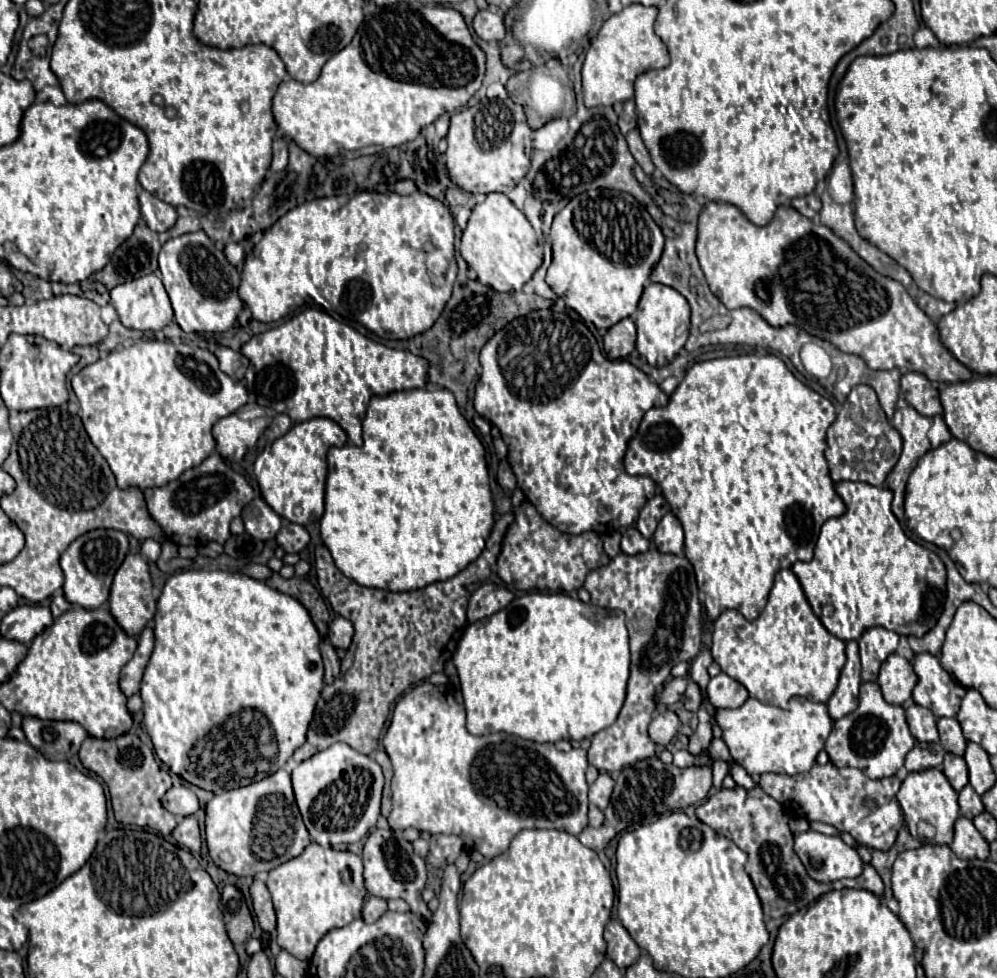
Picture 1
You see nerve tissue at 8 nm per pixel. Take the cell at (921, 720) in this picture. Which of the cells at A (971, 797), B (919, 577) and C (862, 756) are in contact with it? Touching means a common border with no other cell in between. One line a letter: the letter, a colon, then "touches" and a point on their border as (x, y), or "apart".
A: apart
B: apart
C: touches (908, 724)

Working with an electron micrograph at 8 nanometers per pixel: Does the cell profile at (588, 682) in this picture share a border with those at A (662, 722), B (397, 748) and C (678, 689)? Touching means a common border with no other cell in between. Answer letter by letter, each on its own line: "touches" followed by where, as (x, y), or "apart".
A: apart
B: touches (499, 731)
C: apart

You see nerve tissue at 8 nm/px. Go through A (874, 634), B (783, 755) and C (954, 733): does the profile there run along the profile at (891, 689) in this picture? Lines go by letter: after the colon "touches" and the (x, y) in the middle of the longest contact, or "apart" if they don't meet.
A: touches (880, 665)
B: apart
C: apart

